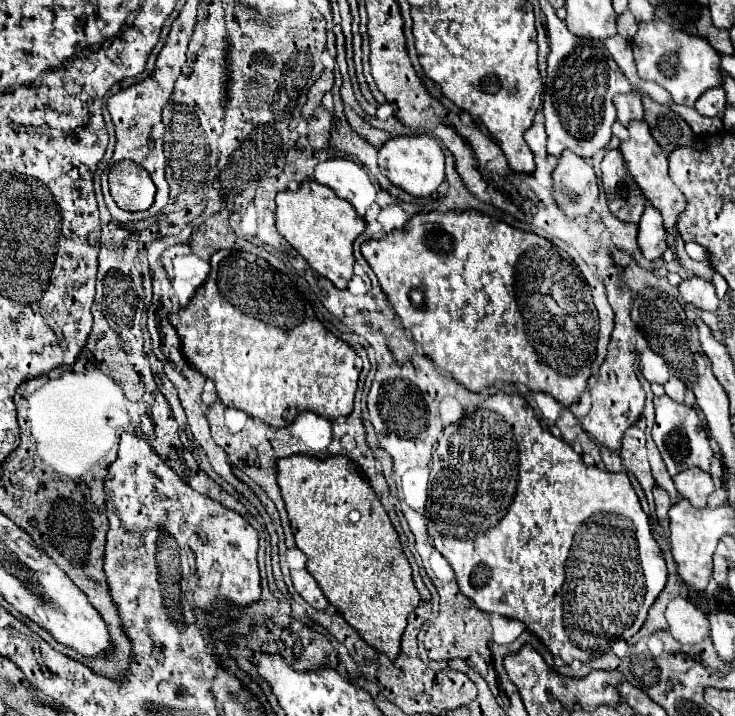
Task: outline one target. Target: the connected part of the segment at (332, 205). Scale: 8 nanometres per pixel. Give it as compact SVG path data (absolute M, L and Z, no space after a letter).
M315 180L301 184L297 190L285 190L277 194L277 230L279 234L309 262L309 266L331 280L337 288L347 288L347 282L353 278L353 240L365 230L365 220L355 212L355 208L333 194L329 188L317 184Z

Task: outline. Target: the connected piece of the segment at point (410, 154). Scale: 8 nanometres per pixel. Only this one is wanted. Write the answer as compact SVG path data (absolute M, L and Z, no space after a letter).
M393 136L379 150L379 168L401 190L413 196L429 196L445 178L445 156L431 136Z

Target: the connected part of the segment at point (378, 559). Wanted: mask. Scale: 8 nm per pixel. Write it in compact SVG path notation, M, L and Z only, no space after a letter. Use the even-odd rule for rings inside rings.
M295 454L289 458L281 458L277 460L277 482L287 506L295 544L307 556L307 572L311 572L325 598L357 630L357 634L371 648L385 654L389 660L395 660L399 656L399 642L407 626L407 616L419 604L419 592L413 584L411 566L401 550L399 536L377 494L359 474L357 464L345 456L319 460L307 454Z

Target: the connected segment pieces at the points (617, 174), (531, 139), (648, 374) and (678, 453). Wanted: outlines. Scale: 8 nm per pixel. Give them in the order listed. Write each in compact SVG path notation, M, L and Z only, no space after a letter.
M609 150L601 162L603 188L607 192L609 210L623 222L637 224L647 200L643 200L641 188L629 176L621 150Z
M539 112L533 120L533 126L525 132L525 142L529 144L531 152L537 156L537 158L547 158L547 150L545 150L545 128L543 128L543 114Z
M649 348L641 354L641 374L651 382L651 384L667 384L669 380L669 368L661 356L651 352Z
M669 396L655 398L655 424L653 424L653 440L663 456L663 462L667 464L667 470L671 476L689 470L693 466L709 472L713 450L709 446L709 436L705 432L705 426L701 424L695 408L689 408L685 404L679 404L671 400Z

